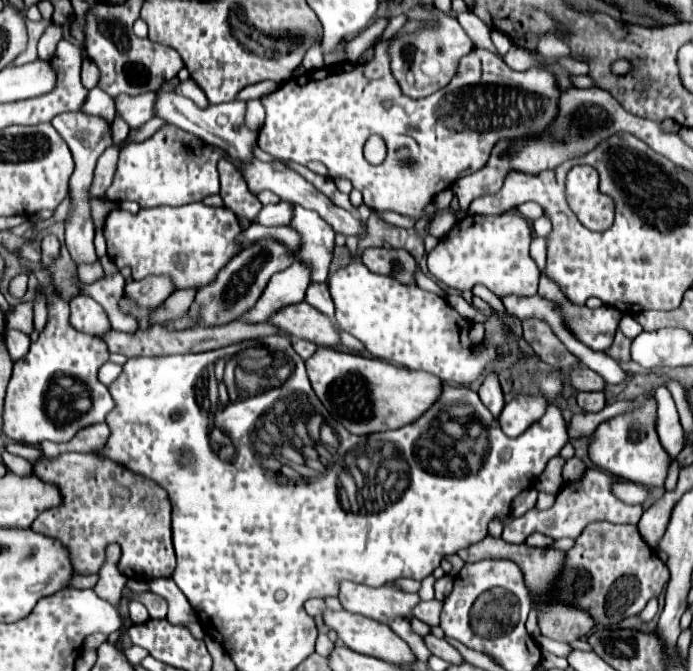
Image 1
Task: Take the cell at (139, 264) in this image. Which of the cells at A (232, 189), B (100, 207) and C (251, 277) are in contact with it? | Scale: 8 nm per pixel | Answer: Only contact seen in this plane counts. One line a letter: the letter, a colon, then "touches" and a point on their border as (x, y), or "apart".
A: touches (231, 210)
B: touches (106, 215)
C: touches (225, 266)

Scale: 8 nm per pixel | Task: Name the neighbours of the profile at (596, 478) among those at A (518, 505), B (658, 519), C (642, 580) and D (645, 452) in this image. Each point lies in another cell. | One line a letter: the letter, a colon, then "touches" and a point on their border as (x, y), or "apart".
A: touches (524, 513)
B: touches (641, 515)
C: touches (608, 522)
D: touches (607, 471)

